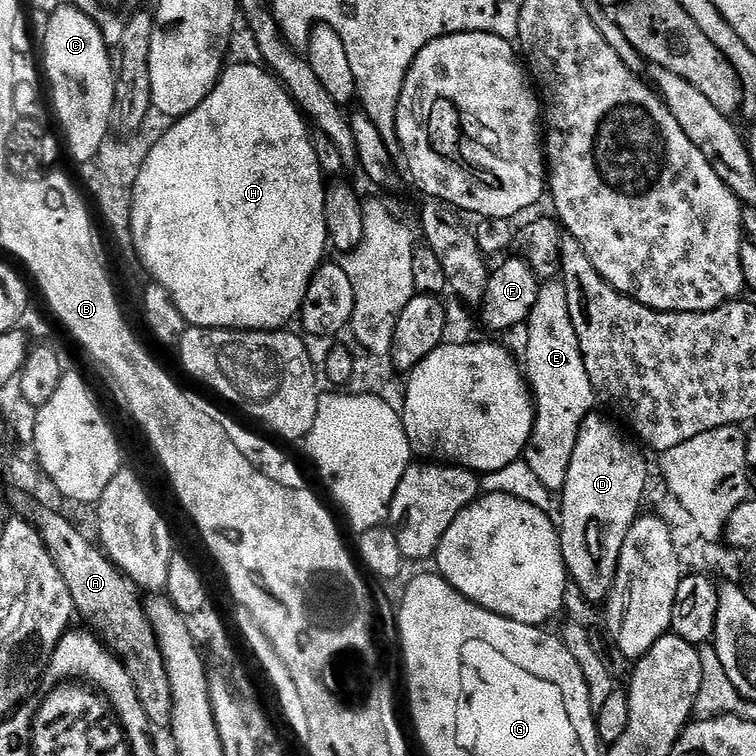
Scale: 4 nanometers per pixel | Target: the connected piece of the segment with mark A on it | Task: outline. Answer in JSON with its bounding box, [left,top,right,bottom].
[60,544,172,732]

